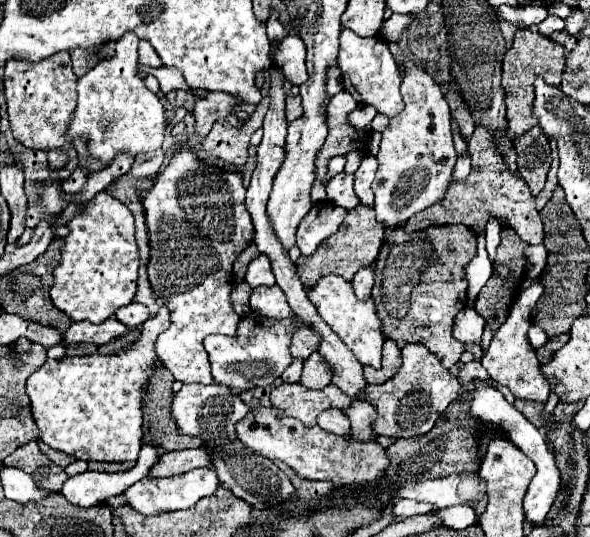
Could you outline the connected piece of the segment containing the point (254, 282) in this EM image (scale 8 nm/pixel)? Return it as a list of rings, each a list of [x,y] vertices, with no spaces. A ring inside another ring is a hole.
[[[260,254],[258,258],[254,258],[250,264],[248,264],[248,272],[246,272],[246,282],[256,288],[256,286],[274,286],[274,274],[272,274],[272,268],[270,268],[270,260]]]

